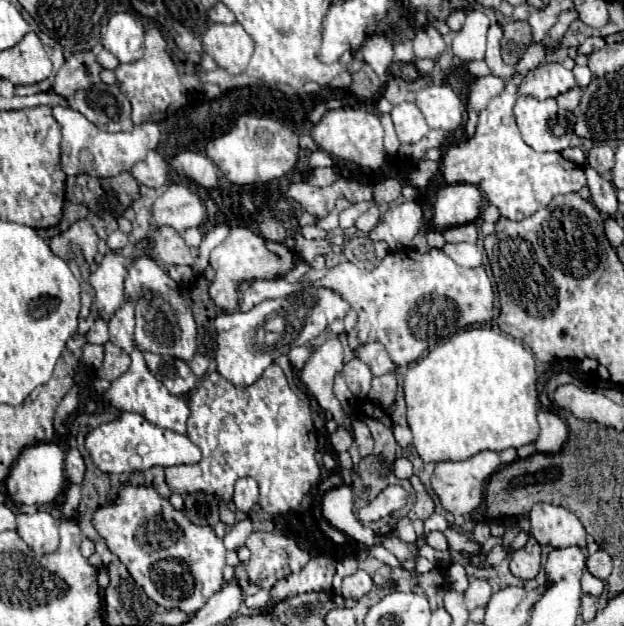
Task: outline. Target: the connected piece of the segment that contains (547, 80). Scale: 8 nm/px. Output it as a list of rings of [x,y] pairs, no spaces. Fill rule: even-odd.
[[[542,63],[540,67],[528,71],[528,75],[520,83],[520,96],[532,95],[534,99],[548,99],[558,97],[560,93],[574,87],[572,71],[564,69],[560,63]]]

